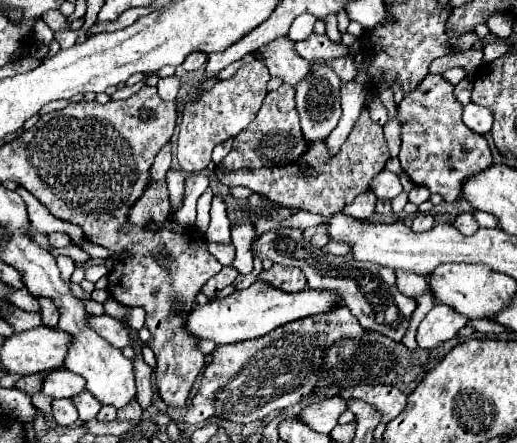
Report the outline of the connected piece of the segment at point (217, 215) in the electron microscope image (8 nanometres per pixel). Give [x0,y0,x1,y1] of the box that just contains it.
[205,197,231,243]

